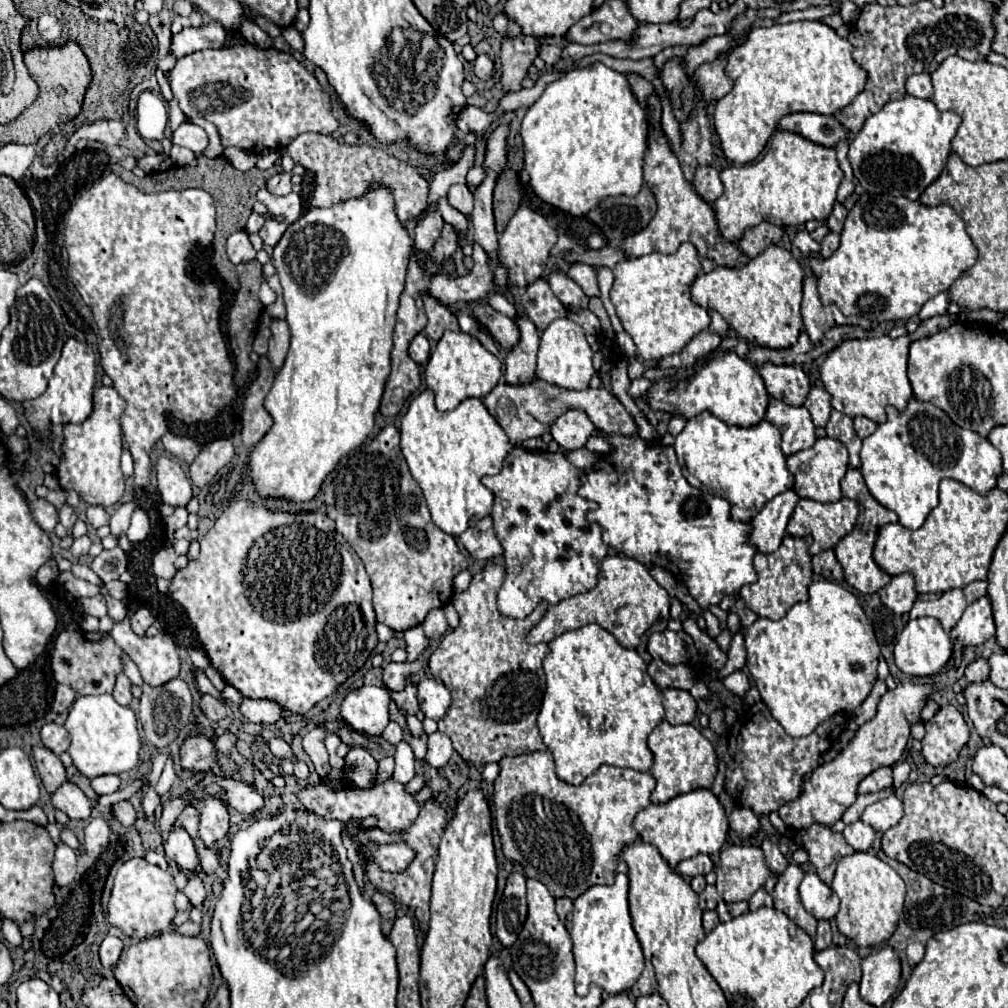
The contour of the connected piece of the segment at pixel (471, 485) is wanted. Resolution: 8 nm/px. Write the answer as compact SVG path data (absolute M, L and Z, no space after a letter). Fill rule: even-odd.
M427 388L419 396L415 396L401 418L401 452L407 460L409 472L423 490L423 496L427 500L427 508L431 512L431 520L437 528L451 536L459 536L465 532L471 524L491 514L493 508L493 496L491 492L481 486L481 478L487 474L499 474L499 468L507 456L507 452L513 448L503 428L497 424L497 420L487 412L483 402L479 398L467 398L463 400L455 410L439 412L435 408L433 392Z

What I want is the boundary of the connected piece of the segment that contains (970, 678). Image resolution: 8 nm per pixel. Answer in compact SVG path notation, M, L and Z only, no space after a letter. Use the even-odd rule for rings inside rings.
M977 658L965 668L965 678L967 682L983 682L989 678L989 672L991 668L989 668L987 658Z

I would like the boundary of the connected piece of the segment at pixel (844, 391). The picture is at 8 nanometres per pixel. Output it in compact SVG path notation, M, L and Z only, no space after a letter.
M943 314L929 320L921 320L919 328L913 334L901 338L873 336L867 340L843 340L835 350L831 350L821 364L821 380L825 390L831 394L833 408L855 418L865 416L877 424L885 422L885 406L895 406L899 412L907 408L907 402L913 398L913 390L907 378L907 352L913 340L933 336L935 332L949 328L955 322L955 316Z

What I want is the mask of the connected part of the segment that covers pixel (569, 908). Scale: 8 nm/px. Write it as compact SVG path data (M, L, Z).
M557 898L557 914L559 914L559 920L563 924L571 916L571 912L573 912L573 902L569 898Z

